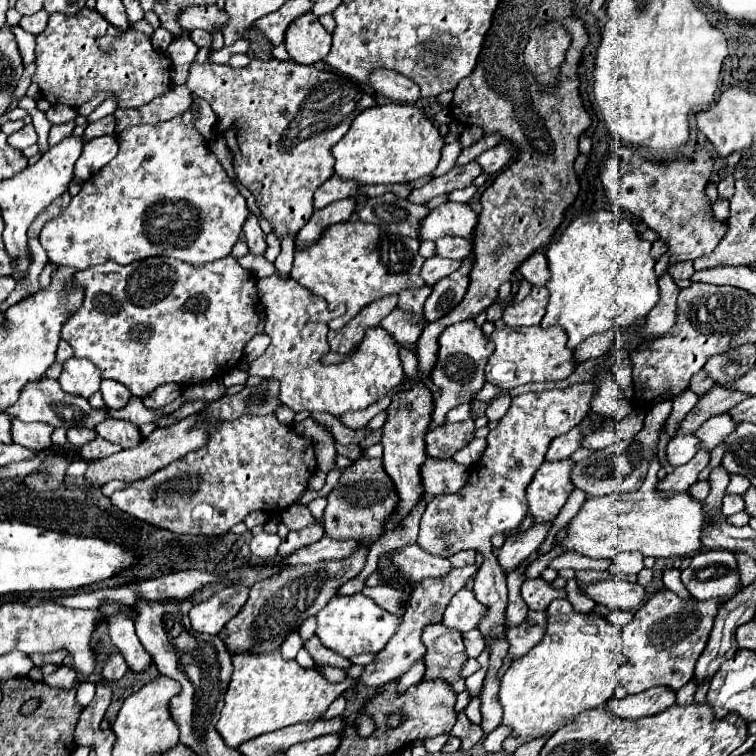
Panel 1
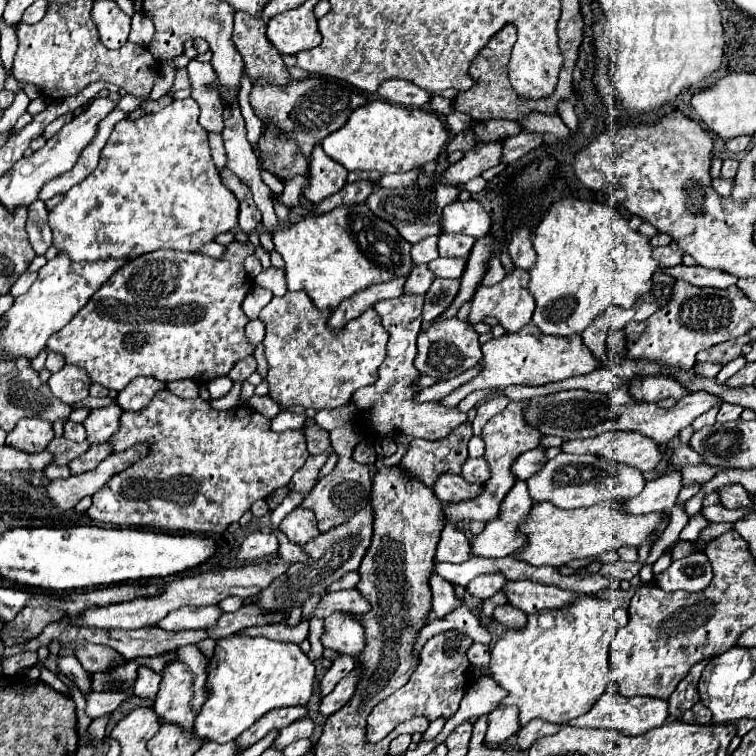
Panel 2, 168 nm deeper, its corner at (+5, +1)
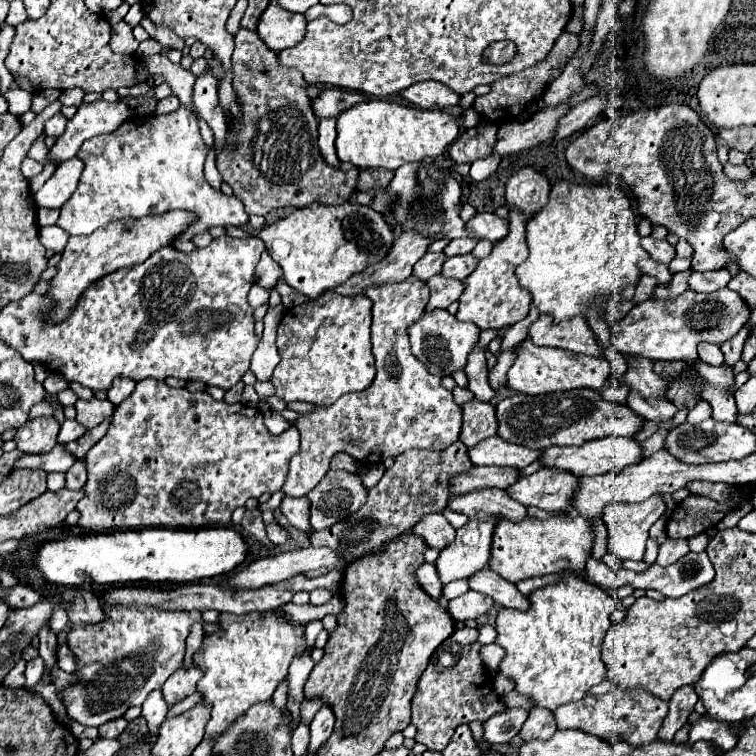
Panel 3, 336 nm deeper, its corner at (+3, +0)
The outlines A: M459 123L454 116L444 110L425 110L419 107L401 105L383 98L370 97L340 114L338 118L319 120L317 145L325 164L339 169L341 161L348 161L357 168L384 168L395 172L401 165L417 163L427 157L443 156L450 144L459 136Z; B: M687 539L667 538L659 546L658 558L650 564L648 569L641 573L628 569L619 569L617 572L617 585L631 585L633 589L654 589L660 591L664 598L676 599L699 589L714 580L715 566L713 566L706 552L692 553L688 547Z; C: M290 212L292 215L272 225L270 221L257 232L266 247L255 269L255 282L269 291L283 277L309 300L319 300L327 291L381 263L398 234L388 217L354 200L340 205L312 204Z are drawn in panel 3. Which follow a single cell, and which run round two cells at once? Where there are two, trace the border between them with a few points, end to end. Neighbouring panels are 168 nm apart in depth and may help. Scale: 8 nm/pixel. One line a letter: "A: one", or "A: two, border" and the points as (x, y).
A: two, border (336, 118), (334, 147), (336, 156), (340, 161)
B: two, border (689, 552), (667, 566), (657, 564), (655, 561)
C: two, border (265, 250), (279, 265), (283, 276)

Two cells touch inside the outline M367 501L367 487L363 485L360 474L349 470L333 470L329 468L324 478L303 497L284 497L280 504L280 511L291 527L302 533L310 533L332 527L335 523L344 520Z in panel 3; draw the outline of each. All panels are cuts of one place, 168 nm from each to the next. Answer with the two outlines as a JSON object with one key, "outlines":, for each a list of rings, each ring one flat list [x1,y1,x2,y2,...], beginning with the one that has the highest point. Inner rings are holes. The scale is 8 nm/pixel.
{"outlines":[[[329,468,324,478,308,493,310,507,310,524,312,530,323,530,344,520,367,501,367,487,363,485,360,474,349,470,333,470]],[[287,496,284,497,279,508,291,527,295,527,295,529,302,531,302,533,309,534,313,531,310,524,310,507,311,503,307,496]]]}

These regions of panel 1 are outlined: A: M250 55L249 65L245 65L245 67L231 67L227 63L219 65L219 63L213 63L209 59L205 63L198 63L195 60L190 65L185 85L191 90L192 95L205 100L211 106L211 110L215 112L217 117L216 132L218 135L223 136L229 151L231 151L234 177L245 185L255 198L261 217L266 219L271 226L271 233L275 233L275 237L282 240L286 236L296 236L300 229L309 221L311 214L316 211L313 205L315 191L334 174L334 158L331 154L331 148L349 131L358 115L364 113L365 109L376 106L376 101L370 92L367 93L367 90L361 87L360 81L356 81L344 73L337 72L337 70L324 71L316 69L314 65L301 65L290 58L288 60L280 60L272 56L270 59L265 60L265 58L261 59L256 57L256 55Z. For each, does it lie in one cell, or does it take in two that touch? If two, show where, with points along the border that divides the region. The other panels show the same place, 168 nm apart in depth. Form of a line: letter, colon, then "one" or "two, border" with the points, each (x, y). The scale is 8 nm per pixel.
A: one

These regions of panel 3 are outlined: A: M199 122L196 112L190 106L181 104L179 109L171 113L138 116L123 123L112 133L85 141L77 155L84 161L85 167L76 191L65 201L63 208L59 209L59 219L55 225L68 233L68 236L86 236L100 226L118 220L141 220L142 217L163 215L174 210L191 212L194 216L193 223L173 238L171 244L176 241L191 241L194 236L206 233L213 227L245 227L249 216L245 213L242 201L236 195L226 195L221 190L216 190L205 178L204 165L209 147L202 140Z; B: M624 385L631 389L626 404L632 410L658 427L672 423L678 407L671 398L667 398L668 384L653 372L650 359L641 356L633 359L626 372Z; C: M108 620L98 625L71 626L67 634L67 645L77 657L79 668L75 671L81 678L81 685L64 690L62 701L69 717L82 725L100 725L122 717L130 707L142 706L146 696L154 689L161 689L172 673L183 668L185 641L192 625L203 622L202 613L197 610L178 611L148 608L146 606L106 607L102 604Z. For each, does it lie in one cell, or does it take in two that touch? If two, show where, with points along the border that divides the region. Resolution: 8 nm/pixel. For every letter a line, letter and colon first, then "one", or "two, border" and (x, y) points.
A: one
B: one
C: one

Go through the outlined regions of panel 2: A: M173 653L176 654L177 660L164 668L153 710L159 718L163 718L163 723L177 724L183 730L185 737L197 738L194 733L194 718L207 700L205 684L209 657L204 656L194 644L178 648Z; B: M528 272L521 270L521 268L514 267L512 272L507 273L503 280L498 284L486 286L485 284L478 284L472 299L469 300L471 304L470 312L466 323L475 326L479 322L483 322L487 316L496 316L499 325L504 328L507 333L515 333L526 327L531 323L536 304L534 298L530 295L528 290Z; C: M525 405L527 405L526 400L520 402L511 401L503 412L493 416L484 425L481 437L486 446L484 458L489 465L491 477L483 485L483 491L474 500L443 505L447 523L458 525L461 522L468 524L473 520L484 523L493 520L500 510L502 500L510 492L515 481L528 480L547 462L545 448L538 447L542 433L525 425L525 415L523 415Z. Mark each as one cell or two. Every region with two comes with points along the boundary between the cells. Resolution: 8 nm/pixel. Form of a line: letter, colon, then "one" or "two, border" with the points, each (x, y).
A: one
B: one
C: two, border (537, 447), (534, 446), (522, 453), (511, 464), (509, 470), (515, 480)

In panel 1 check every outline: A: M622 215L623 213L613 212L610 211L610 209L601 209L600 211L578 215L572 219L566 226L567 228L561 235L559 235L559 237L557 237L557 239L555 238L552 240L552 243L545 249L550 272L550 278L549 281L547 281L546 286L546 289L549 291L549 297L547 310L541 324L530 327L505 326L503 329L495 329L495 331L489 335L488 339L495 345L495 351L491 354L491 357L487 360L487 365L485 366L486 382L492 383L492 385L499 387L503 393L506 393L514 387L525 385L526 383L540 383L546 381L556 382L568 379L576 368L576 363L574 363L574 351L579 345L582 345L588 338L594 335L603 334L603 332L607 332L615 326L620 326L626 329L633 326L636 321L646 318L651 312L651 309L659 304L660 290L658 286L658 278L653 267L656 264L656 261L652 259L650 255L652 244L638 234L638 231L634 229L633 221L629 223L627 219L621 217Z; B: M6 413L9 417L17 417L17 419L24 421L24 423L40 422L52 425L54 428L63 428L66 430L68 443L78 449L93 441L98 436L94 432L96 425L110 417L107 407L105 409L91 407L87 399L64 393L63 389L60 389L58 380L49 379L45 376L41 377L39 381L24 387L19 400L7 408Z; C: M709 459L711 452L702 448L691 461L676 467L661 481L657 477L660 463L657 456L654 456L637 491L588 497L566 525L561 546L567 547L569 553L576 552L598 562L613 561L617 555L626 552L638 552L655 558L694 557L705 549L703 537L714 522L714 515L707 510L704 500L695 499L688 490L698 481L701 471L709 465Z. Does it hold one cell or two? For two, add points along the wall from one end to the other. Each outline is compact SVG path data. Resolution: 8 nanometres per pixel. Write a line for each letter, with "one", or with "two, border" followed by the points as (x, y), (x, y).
A: two, border (539, 325), (545, 327), (558, 324), (566, 334), (567, 346), (573, 351)
B: two, border (66, 430), (70, 426), (85, 427), (93, 430)
C: two, border (660, 480), (656, 484), (656, 488), (659, 491), (664, 493), (687, 492)

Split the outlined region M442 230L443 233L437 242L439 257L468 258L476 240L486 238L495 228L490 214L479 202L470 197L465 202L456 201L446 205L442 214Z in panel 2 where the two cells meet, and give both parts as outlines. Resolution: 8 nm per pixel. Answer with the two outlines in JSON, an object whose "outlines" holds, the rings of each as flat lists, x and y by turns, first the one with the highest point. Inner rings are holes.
{"outlines":[[[476,200,456,201,446,205,442,214,443,233,464,233,479,240,494,232,493,219]],[[442,233,437,242,439,257,468,258,475,242,464,233]]]}

